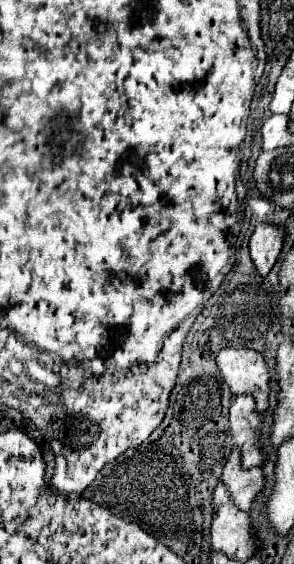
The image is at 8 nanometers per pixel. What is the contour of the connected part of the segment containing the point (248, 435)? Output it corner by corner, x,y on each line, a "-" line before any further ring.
251,395
231,397
229,431
233,437
233,445
241,451
241,467
243,469
257,467
263,461
263,457
257,449
259,423
261,423
261,415
255,413
255,401

